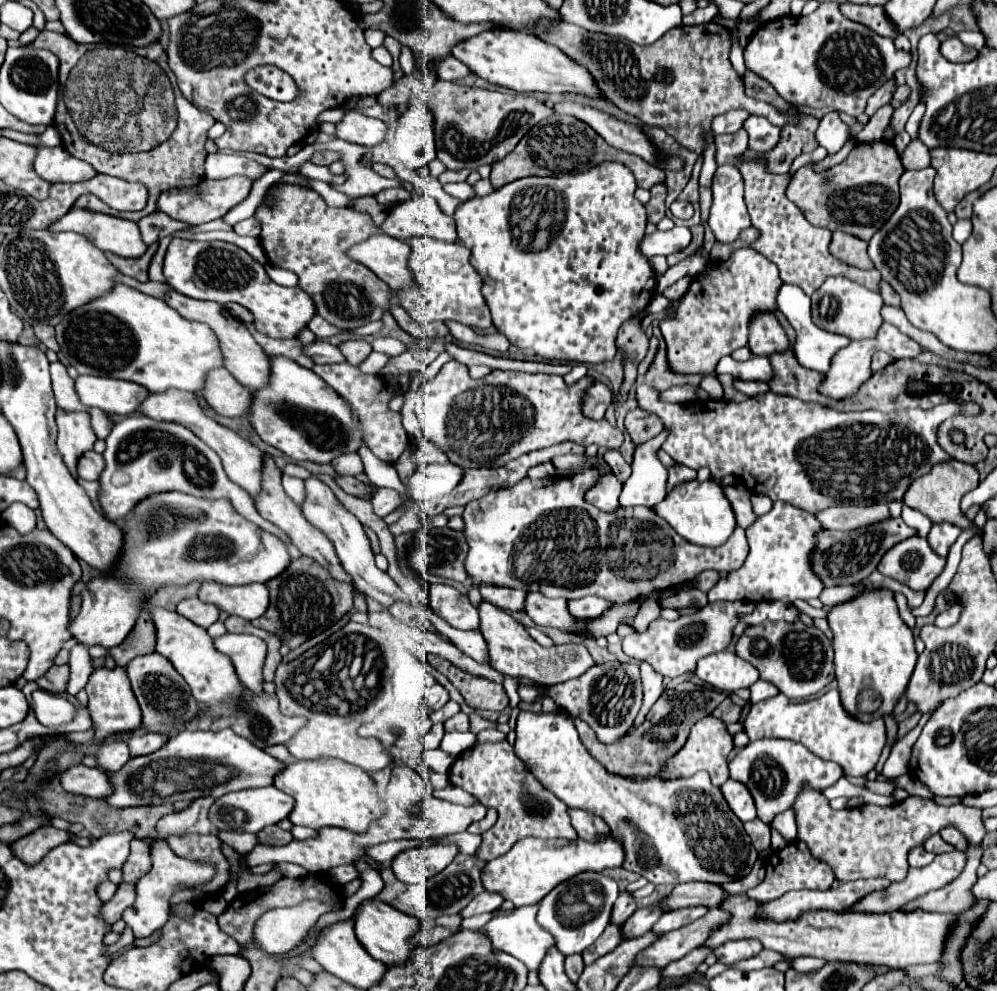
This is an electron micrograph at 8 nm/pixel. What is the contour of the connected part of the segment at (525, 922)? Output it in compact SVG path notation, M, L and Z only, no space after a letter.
M523 906L523 908L517 908L513 910L511 914L505 914L505 916L495 916L491 918L483 928L481 932L485 932L489 938L491 938L491 944L497 948L497 950L505 950L507 954L515 956L517 960L521 960L529 970L537 970L541 960L547 956L547 952L557 944L555 938L543 930L537 922L535 922L535 914L537 914L537 906Z

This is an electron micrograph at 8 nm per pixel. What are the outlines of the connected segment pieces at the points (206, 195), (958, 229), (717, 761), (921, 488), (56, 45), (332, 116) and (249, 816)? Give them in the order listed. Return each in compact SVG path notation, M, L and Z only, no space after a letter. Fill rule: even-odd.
M233 176L233 178L225 178L225 180L207 180L205 178L197 186L169 190L169 192L161 194L161 198L157 200L157 210L169 214L175 220L183 220L191 226L197 226L197 224L221 218L229 208L233 208L235 204L245 200L251 190L251 184L253 184L253 180L243 178L243 176Z
M959 220L959 222L953 226L953 238L961 244L961 242L965 242L969 236L971 236L971 222L969 222L969 220Z
M705 716L693 726L693 730L691 730L685 746L679 750L679 754L667 762L667 770L665 770L665 774L661 774L661 778L687 778L699 770L707 770L711 776L711 782L715 786L719 786L725 780L729 780L727 756L731 750L733 750L733 734L729 734L727 724L721 718Z
M949 462L945 466L935 466L929 474L925 474L925 478L917 478L917 482L913 482L909 486L909 490L905 492L903 502L913 508L919 510L921 514L925 514L931 522L951 522L955 526L959 526L961 530L969 530L973 528L973 520L969 520L963 512L961 512L961 498L977 488L979 484L979 472L975 470L975 466L965 464L965 462Z
M49 30L39 32L39 38L31 46L33 48L45 48L45 50L53 52L59 58L59 62L61 62L61 66L59 66L59 82L67 80L71 68L91 48L87 44L73 42L67 34L57 34L57 32L49 32Z
M330 109L322 114L319 115L317 118L317 128L323 123L323 122L331 122L331 123L337 123L342 120L343 116L345 115L345 110L343 109Z
M265 786L265 788L249 788L249 790L239 790L239 792L229 792L221 798L217 798L209 810L209 820L219 828L227 832L259 832L265 826L277 824L279 820L287 818L289 812L293 810L293 798L275 786Z

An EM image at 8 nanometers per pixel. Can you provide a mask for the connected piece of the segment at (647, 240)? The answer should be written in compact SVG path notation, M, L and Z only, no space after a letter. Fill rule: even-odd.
M675 226L669 232L655 232L651 236L643 238L641 244L641 252L645 252L645 256L669 256L673 252L681 252L691 244L691 230L687 226Z

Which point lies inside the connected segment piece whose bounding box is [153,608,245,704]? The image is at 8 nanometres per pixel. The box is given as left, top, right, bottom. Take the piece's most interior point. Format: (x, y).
(210, 675)

